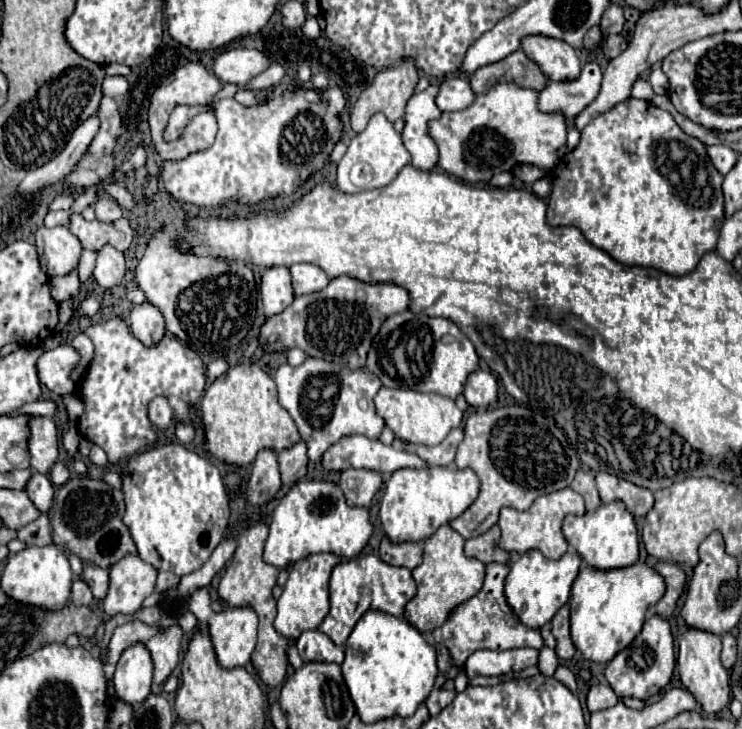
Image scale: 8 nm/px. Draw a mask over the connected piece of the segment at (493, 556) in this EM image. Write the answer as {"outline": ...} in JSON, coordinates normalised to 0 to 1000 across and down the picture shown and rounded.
{"outline":[[[664,722],[654,733],[635,738],[627,743],[627,760],[635,765],[648,768],[651,774],[659,771],[686,771],[686,760],[670,749],[673,743],[673,724]]]}

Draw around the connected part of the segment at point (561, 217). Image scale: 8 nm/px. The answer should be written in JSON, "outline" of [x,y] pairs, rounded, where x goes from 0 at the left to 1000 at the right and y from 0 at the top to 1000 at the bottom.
{"outline":[[[848,134],[837,143],[832,143],[826,151],[805,159],[794,173],[788,173],[788,178],[783,181],[783,195],[775,206],[764,209],[756,222],[748,228],[745,233],[745,258],[743,258],[743,269],[740,269],[740,285],[737,285],[737,305],[743,310],[775,310],[780,313],[788,326],[802,337],[810,340],[813,346],[818,346],[826,357],[845,362],[845,365],[872,365],[872,368],[885,368],[891,373],[899,373],[904,379],[923,379],[926,373],[934,373],[939,359],[945,357],[945,351],[950,346],[964,343],[966,326],[969,326],[969,313],[977,302],[977,285],[974,285],[974,263],[972,263],[972,250],[974,241],[966,236],[966,230],[958,225],[953,209],[950,209],[950,198],[942,195],[939,189],[926,187],[912,167],[907,165],[907,159],[885,145],[880,145],[872,137],[858,137],[858,134]]]}

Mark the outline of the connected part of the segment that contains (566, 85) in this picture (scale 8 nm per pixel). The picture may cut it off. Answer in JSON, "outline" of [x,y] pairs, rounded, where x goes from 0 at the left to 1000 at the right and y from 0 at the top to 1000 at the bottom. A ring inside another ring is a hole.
{"outline":[[[794,82],[778,110],[740,112],[726,132],[726,148],[732,154],[761,154],[764,162],[775,162],[788,145],[807,129],[813,99],[802,82]]]}

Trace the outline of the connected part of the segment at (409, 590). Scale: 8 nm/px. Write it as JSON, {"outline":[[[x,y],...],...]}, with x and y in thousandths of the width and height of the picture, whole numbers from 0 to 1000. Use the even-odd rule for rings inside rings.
{"outline":[[[503,760],[457,771],[449,779],[446,796],[443,796],[446,840],[430,859],[430,867],[438,867],[449,878],[449,883],[462,886],[476,859],[495,837],[513,837],[527,845],[543,845],[546,829],[559,818],[559,809],[562,804],[554,793],[554,782],[543,776],[527,776]]]}

